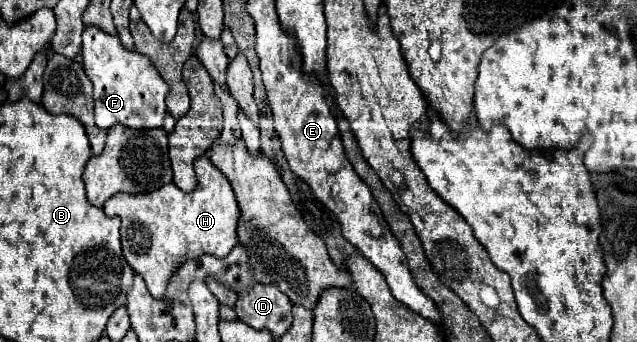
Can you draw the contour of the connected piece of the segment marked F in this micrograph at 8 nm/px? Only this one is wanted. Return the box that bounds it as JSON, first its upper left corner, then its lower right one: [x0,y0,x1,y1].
[82,26,168,130]

